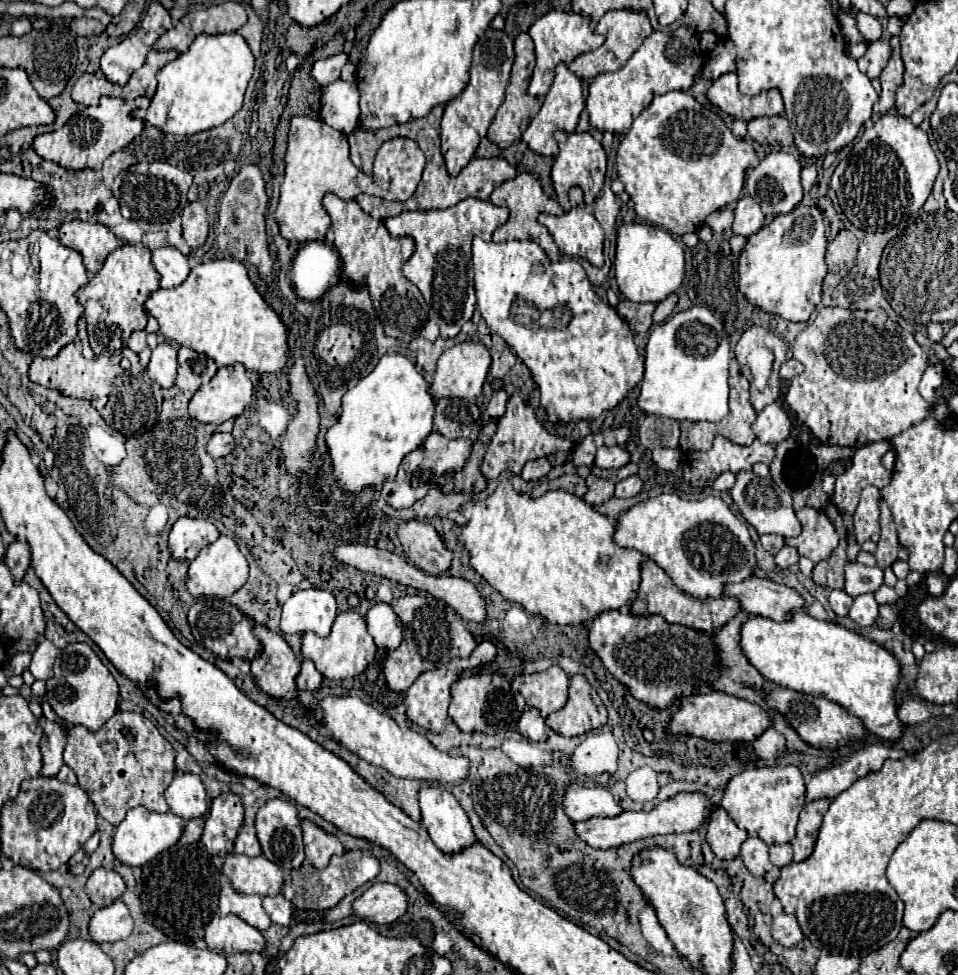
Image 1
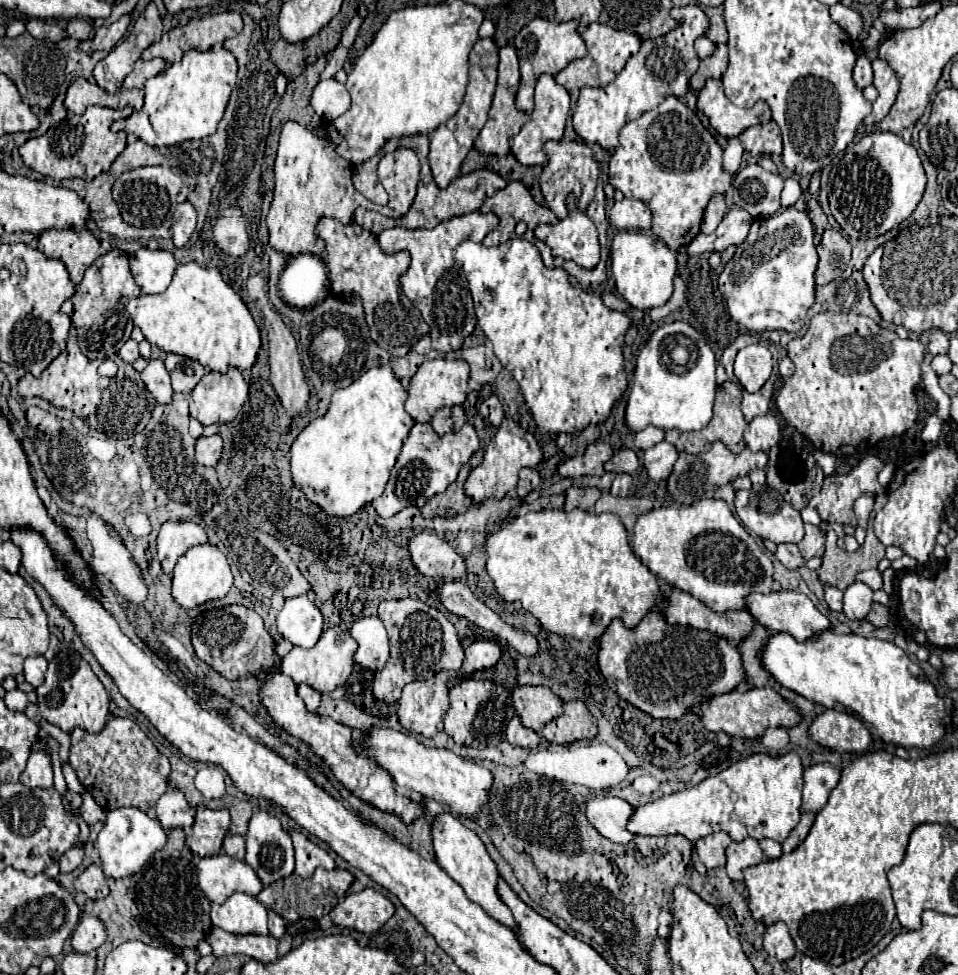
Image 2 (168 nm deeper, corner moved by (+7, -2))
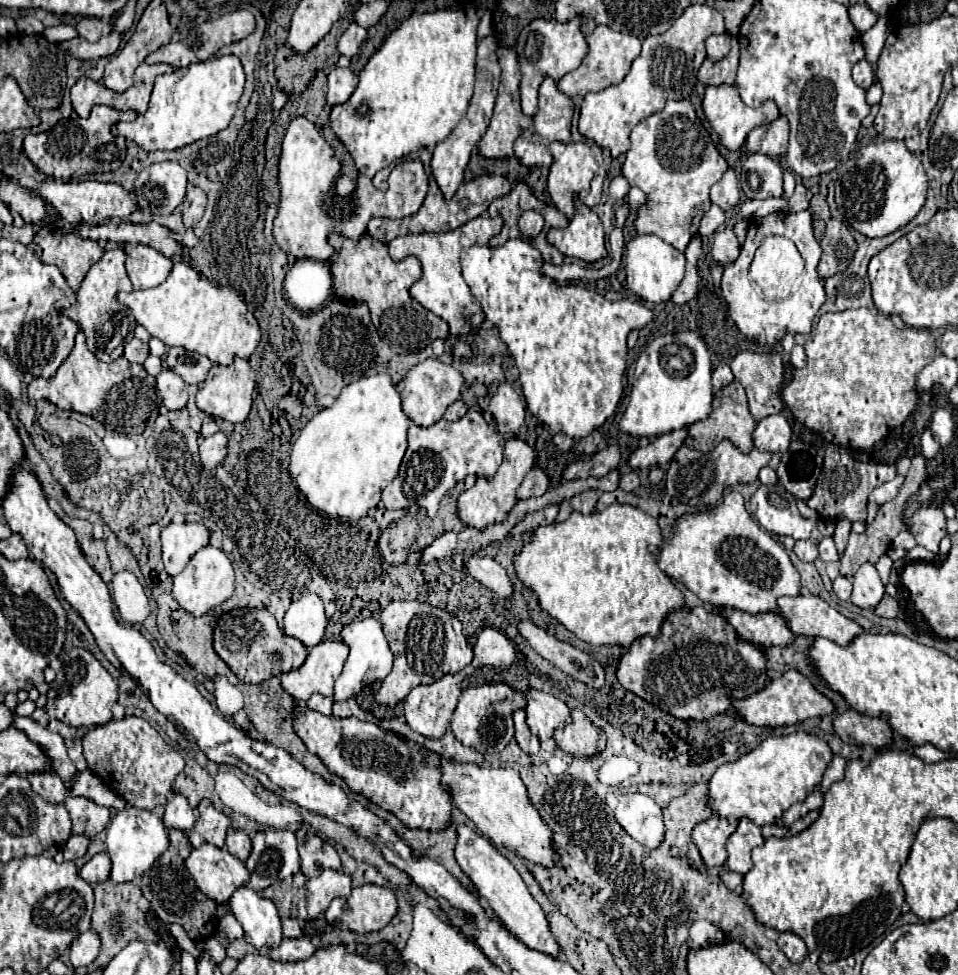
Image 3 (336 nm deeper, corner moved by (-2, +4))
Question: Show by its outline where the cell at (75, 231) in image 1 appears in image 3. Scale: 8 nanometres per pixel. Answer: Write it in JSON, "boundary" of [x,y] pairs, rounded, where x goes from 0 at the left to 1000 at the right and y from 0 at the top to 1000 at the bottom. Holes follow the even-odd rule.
{"boundary":[[[43,233],[39,237],[34,257],[45,270],[59,272],[76,298],[85,294],[93,274],[108,264],[108,255],[101,247],[89,245],[78,237],[55,237],[53,233]]]}

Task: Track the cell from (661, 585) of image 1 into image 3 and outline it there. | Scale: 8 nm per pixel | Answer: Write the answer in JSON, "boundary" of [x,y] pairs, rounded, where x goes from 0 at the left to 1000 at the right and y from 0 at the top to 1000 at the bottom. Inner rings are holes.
{"boundary":[[[753,623],[755,633],[759,639],[769,647],[771,653],[776,653],[782,659],[803,664],[803,662],[813,662],[822,664],[826,662],[828,649],[819,641],[819,635],[813,629],[780,629],[773,625],[765,623]]]}

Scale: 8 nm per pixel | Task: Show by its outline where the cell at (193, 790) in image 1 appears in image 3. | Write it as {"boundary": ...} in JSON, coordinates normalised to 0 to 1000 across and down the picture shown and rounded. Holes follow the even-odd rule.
{"boundary":[[[183,813],[181,819],[172,826],[172,836],[170,844],[174,850],[189,850],[189,852],[199,852],[204,846],[204,830],[197,826],[195,817],[189,813]]]}

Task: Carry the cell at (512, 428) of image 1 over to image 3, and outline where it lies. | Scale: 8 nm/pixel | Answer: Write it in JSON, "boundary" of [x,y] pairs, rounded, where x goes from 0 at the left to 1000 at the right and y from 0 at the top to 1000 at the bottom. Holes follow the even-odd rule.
{"boundary":[[[538,446],[531,448],[527,452],[525,475],[521,477],[519,485],[515,489],[500,489],[492,502],[487,502],[485,506],[479,508],[477,520],[479,520],[479,530],[485,534],[485,538],[504,543],[506,538],[510,538],[515,534],[525,534],[529,530],[529,526],[535,522],[535,518],[540,516],[540,510],[538,510],[540,499],[544,497],[544,493],[548,491],[548,487],[552,485],[556,475],[558,475],[558,463],[548,452],[542,452]]]}

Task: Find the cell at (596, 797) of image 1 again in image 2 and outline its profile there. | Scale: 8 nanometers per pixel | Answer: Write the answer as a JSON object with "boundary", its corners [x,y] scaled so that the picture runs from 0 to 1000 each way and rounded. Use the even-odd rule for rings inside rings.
{"boundary":[[[624,817],[614,822],[614,842],[624,850],[633,861],[641,865],[658,865],[664,856],[653,850],[653,844],[660,838],[662,828],[647,817]],[[633,819],[633,822],[628,822]]]}

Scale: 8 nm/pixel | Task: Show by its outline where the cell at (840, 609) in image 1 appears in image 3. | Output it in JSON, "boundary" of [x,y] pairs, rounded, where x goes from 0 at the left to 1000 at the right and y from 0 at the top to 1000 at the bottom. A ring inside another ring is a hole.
{"boundary":[[[876,590],[876,592],[870,596],[870,606],[872,606],[872,610],[874,610],[878,616],[886,616],[886,612],[888,612],[888,594]]]}

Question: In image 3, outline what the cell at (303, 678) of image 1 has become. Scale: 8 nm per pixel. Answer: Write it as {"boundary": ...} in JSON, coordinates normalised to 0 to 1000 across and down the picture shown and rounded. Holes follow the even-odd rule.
{"boundary":[[[327,711],[325,717],[320,719],[320,725],[323,727],[333,729],[337,733],[346,733],[346,723],[348,723],[348,717],[346,715],[339,715],[339,713],[333,713],[333,711]]]}

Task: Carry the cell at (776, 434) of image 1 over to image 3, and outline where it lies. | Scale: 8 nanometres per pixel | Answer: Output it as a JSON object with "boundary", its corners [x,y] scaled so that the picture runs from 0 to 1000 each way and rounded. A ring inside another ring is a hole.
{"boundary":[[[803,426],[794,430],[786,442],[788,458],[803,465],[817,465],[826,452],[826,438],[817,426]]]}

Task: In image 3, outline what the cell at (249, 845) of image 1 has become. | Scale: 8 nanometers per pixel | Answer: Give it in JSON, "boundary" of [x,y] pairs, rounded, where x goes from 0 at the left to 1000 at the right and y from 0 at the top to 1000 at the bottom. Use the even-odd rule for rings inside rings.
{"boundary":[[[241,852],[241,854],[237,856],[235,869],[237,869],[239,875],[243,875],[247,881],[256,883],[256,881],[260,879],[260,875],[262,875],[262,861],[260,861],[260,856],[258,856],[256,852]]]}

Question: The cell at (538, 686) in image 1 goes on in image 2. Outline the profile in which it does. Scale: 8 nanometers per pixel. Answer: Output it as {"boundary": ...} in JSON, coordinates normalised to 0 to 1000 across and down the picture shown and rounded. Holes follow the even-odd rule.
{"boundary":[[[541,705],[534,711],[534,719],[547,746],[559,752],[564,752],[572,739],[585,735],[587,729],[587,719],[572,705]]]}

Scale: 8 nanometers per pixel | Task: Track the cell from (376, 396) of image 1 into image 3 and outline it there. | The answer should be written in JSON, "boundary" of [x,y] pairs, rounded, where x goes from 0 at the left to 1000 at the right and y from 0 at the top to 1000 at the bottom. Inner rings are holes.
{"boundary":[[[394,383],[385,387],[377,387],[358,397],[356,405],[343,419],[335,419],[314,442],[304,463],[302,485],[310,497],[310,502],[320,510],[320,514],[335,526],[346,530],[358,530],[364,534],[373,534],[383,528],[387,520],[394,520],[398,514],[398,504],[416,483],[425,461],[425,440],[429,432],[419,419],[419,405],[414,395],[408,391],[408,385]]]}

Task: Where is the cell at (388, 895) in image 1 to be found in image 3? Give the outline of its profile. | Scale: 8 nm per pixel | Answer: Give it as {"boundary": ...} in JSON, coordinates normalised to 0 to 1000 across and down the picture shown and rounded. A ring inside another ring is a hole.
{"boundary":[[[377,908],[364,920],[350,922],[339,934],[339,943],[371,957],[387,957],[400,953],[414,936],[414,920],[408,912],[396,908]]]}

